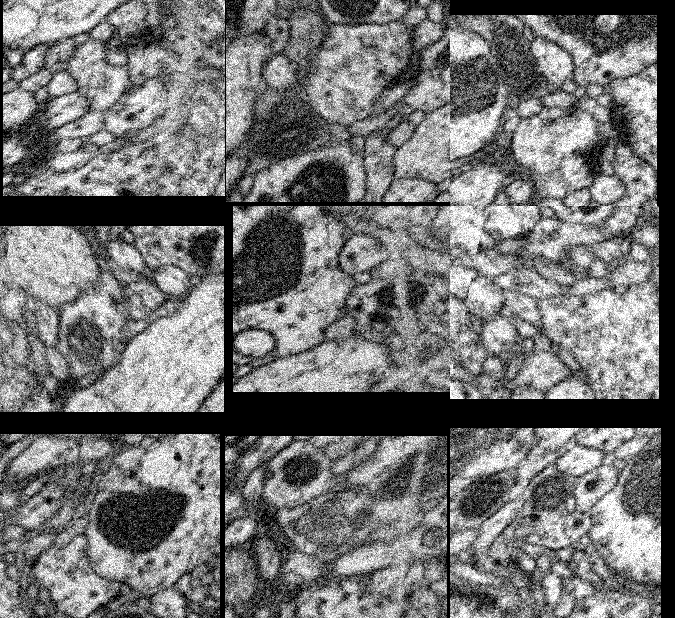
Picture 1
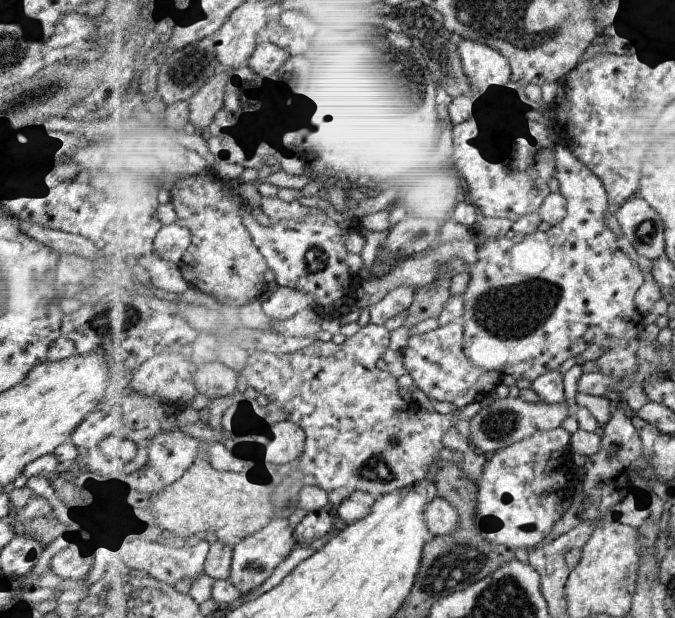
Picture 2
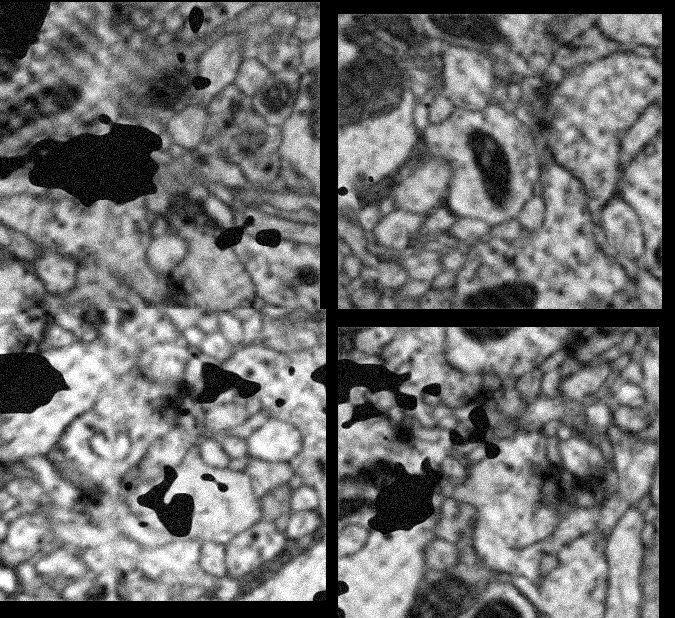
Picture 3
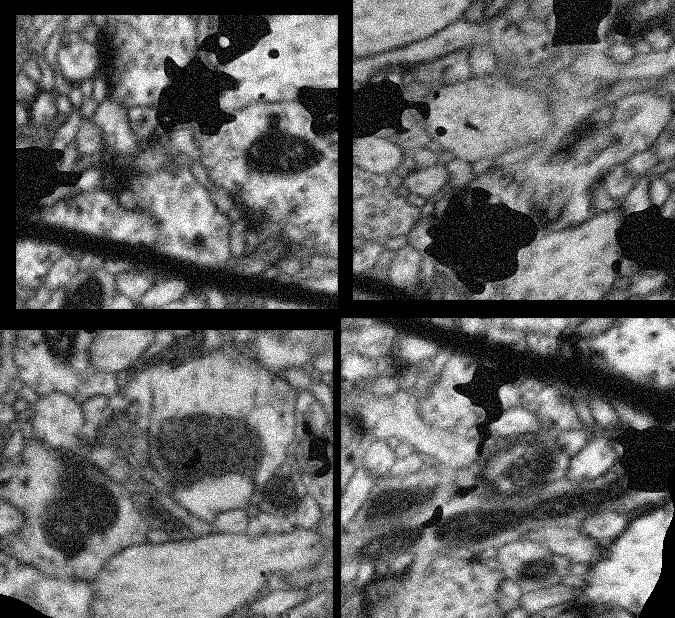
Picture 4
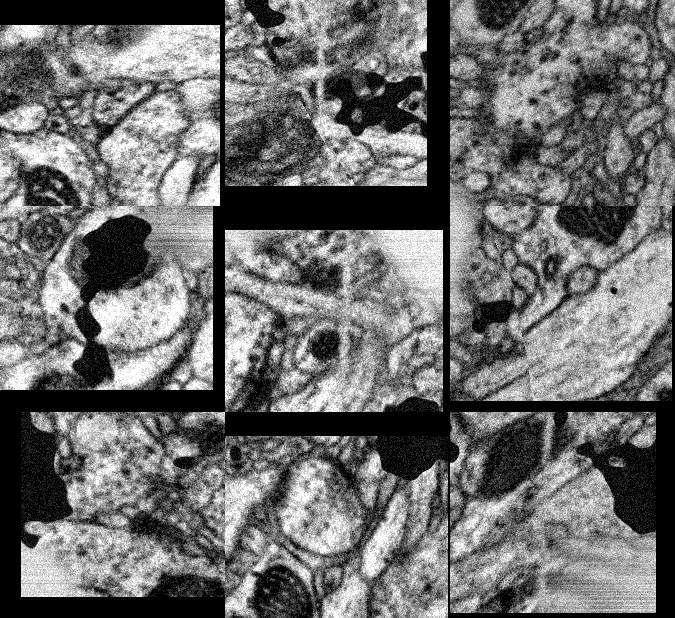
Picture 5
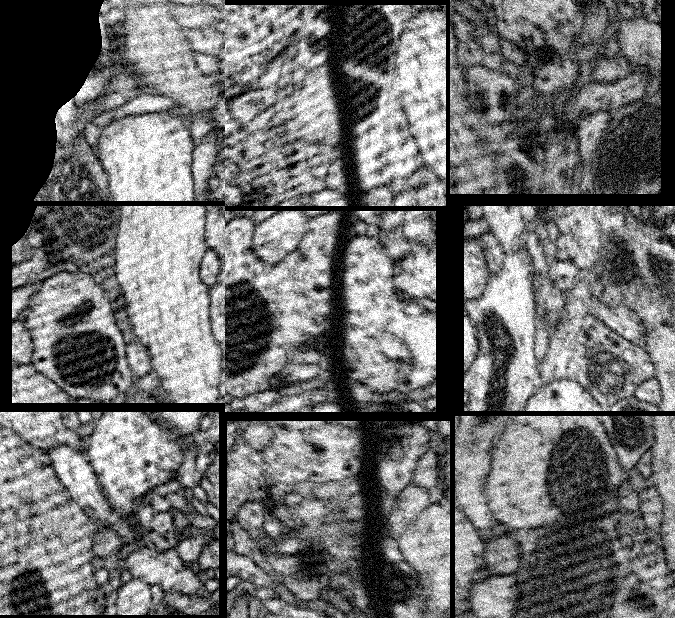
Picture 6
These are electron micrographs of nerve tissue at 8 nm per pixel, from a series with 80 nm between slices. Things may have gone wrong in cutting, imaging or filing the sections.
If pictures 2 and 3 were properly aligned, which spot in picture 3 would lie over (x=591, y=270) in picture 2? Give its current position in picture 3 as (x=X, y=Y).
(x=571, y=270)

